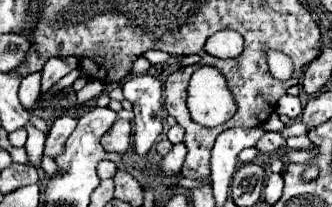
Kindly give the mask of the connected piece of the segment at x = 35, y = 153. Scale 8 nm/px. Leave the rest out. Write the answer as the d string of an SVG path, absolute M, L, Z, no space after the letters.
M32 124L26 126L28 130L28 140L26 140L26 154L28 154L28 164L34 168L40 168L42 156L44 156L44 142L46 142L46 134L36 130Z

